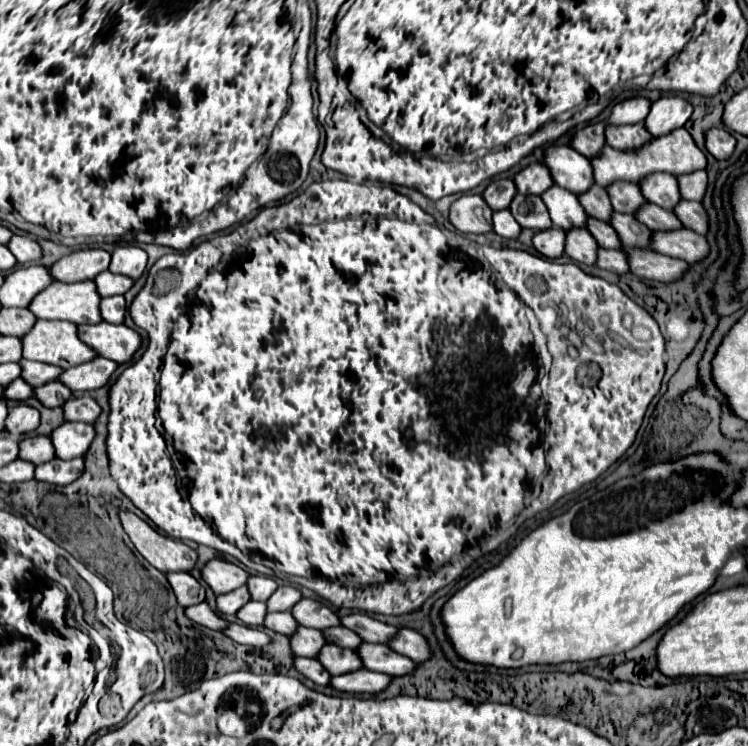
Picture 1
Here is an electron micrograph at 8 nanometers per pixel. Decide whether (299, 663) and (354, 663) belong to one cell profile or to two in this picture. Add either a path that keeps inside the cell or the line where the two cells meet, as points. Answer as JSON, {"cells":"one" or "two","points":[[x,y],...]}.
{"cells":"two","points":[[315,658],[324,667],[324,670],[327,670],[331,674],[331,676]]}

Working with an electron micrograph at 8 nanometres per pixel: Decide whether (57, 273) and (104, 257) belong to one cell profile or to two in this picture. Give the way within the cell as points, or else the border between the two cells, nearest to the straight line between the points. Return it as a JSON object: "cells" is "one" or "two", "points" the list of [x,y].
{"cells":"one","points":[[100,253]]}

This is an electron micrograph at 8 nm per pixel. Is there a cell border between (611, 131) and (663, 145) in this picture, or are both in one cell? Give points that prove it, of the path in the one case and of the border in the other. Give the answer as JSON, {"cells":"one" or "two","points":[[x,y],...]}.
{"cells":"two","points":[[606,144],[618,150],[630,151],[644,146],[653,137]]}

